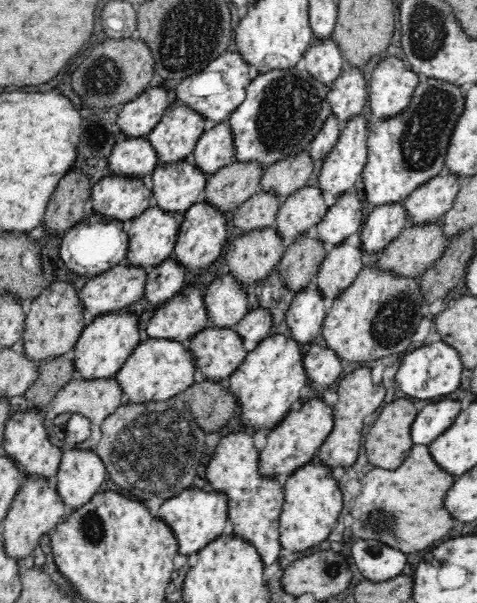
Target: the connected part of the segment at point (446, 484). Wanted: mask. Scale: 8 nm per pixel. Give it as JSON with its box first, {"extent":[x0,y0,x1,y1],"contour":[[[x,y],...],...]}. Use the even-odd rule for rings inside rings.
{"extent":[350,444,456,554],"contour":[[[424,444],[414,446],[404,464],[394,472],[375,467],[362,478],[364,492],[360,492],[354,502],[355,506],[352,507],[354,522],[350,527],[353,538],[364,540],[376,538],[404,554],[424,550],[436,540],[448,536],[456,526],[456,520],[450,516],[448,510],[444,510],[444,496],[450,490],[452,482],[454,478],[434,462],[428,446]]]}

